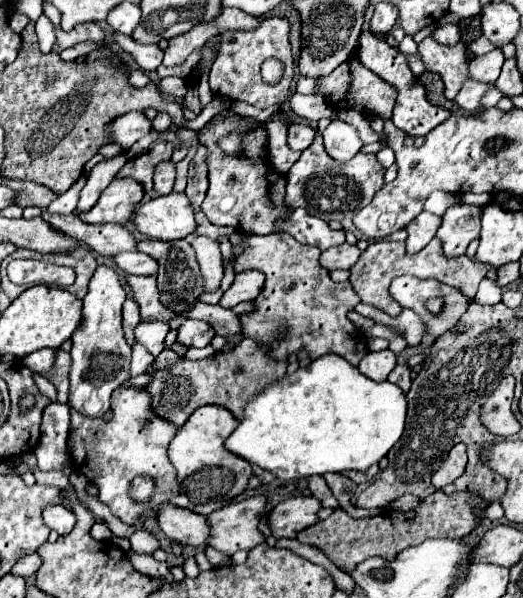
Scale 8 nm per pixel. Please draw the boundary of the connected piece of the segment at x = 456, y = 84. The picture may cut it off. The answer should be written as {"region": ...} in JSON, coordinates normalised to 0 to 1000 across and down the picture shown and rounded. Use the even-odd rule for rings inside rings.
{"region":[[[811,65],[799,75],[799,89],[815,119],[837,122],[853,145],[853,166],[868,166],[883,149],[883,139],[895,132],[895,102],[891,79],[876,72],[868,79],[837,75],[826,65]]]}

